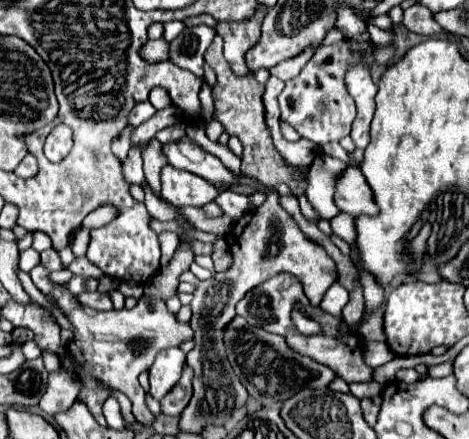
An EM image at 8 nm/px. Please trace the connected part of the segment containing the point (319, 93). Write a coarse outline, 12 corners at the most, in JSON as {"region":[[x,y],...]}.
{"region":[[391,44],[319,46],[279,94],[281,118],[327,144],[351,132],[351,64],[389,66]]}

